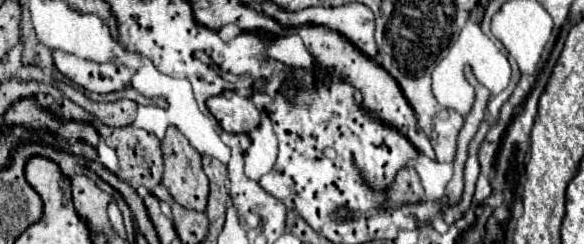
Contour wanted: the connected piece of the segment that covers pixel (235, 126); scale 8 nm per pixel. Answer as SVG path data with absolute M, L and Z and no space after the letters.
M234 93L232 97L210 97L206 105L224 131L250 133L260 125L260 111L248 97L242 97L238 93Z

